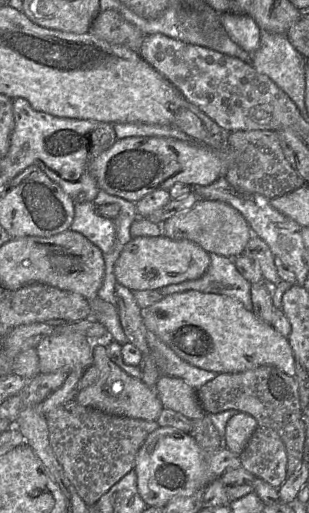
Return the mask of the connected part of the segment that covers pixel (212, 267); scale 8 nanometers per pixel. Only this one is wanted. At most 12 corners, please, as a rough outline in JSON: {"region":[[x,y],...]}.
{"region":[[213,253],[202,277],[161,288],[220,294],[253,311],[252,284],[233,259]]}

